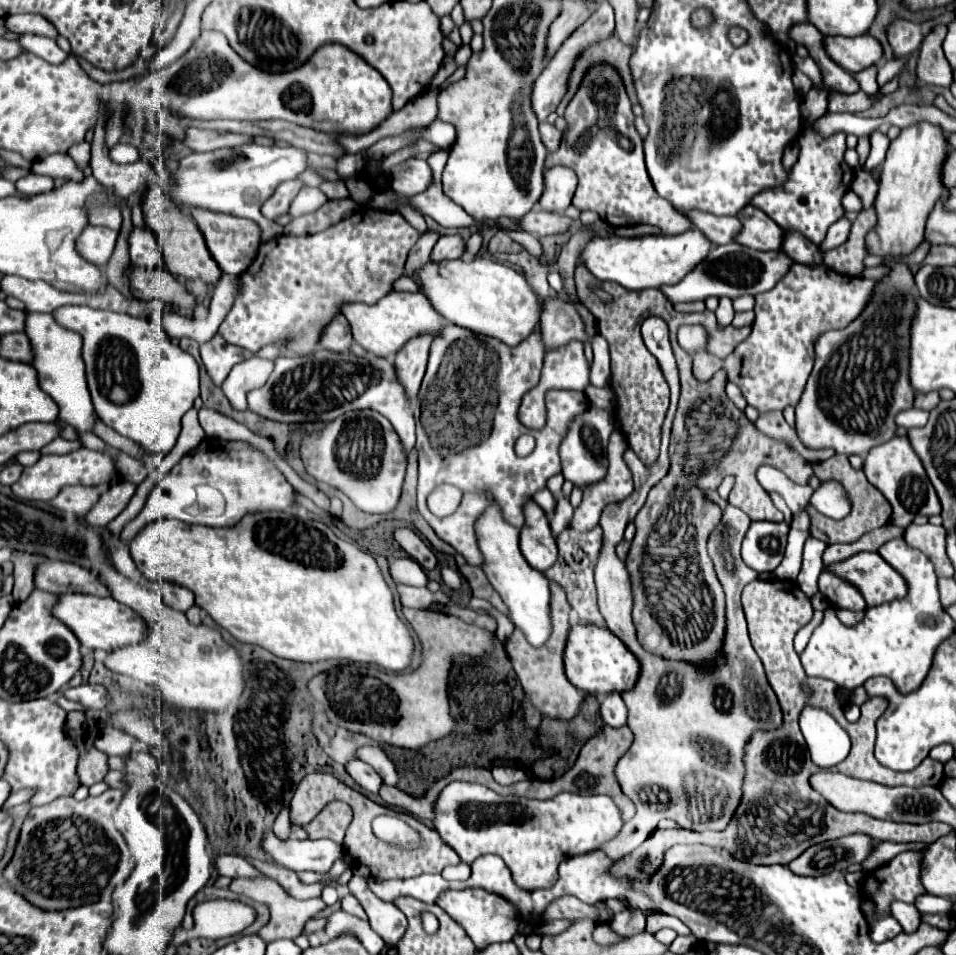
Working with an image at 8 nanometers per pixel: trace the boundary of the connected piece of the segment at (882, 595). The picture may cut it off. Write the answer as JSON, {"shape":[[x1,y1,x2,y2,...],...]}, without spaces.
{"shape":[[859,552,845,562,829,564,825,572,837,572,841,580,849,580,861,596,865,596,867,606,879,606,897,600,907,594,907,584,877,552]]}

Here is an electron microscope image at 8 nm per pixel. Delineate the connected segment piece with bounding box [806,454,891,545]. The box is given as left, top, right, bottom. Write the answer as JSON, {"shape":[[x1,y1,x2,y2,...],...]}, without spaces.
{"shape":[[835,454,833,458,823,460,821,464,813,464,813,472,817,474,819,480,837,480,837,482,841,482,845,486,845,490,847,490,847,495,851,498,851,504,853,504,851,514,840,521,823,517,820,513,814,513,812,506,808,505,806,511,811,517,810,535,815,536,817,540,821,540,821,542,827,545,855,542,865,532,875,530,879,526,885,526,889,522,889,518,891,518,891,506,889,506,889,502,885,500,885,496,873,484,869,484,869,480,865,478,865,474,861,470,851,468,847,456]]}

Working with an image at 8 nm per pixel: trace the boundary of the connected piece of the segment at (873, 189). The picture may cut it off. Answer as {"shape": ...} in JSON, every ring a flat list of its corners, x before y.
{"shape":[[857,170,855,172,855,180,851,184,851,190,857,192,857,196,863,202,863,208,871,208,875,202,875,194,877,194,877,182,873,180,873,176,867,170]]}

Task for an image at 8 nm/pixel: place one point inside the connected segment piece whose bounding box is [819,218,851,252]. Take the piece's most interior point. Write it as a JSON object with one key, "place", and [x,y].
{"place":[838,233]}

